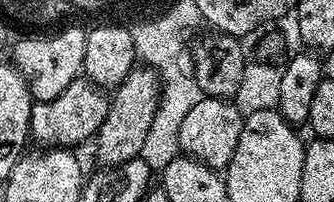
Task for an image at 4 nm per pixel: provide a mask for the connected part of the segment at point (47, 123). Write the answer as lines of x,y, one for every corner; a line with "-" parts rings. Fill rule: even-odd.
78,77
63,89
63,93
59,93
59,97
42,103
34,102
29,122
32,142
45,149
73,149
76,143
85,143
88,139
90,142
103,125
103,117
107,117
109,101
110,96
96,83

